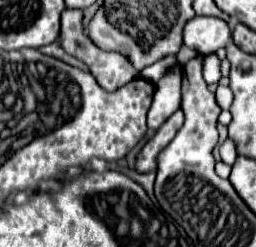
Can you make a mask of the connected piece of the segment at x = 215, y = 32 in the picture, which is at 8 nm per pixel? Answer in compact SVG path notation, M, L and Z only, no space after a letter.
M196 16L184 26L184 44L198 54L208 56L224 48L232 40L232 30L224 20L212 16Z

